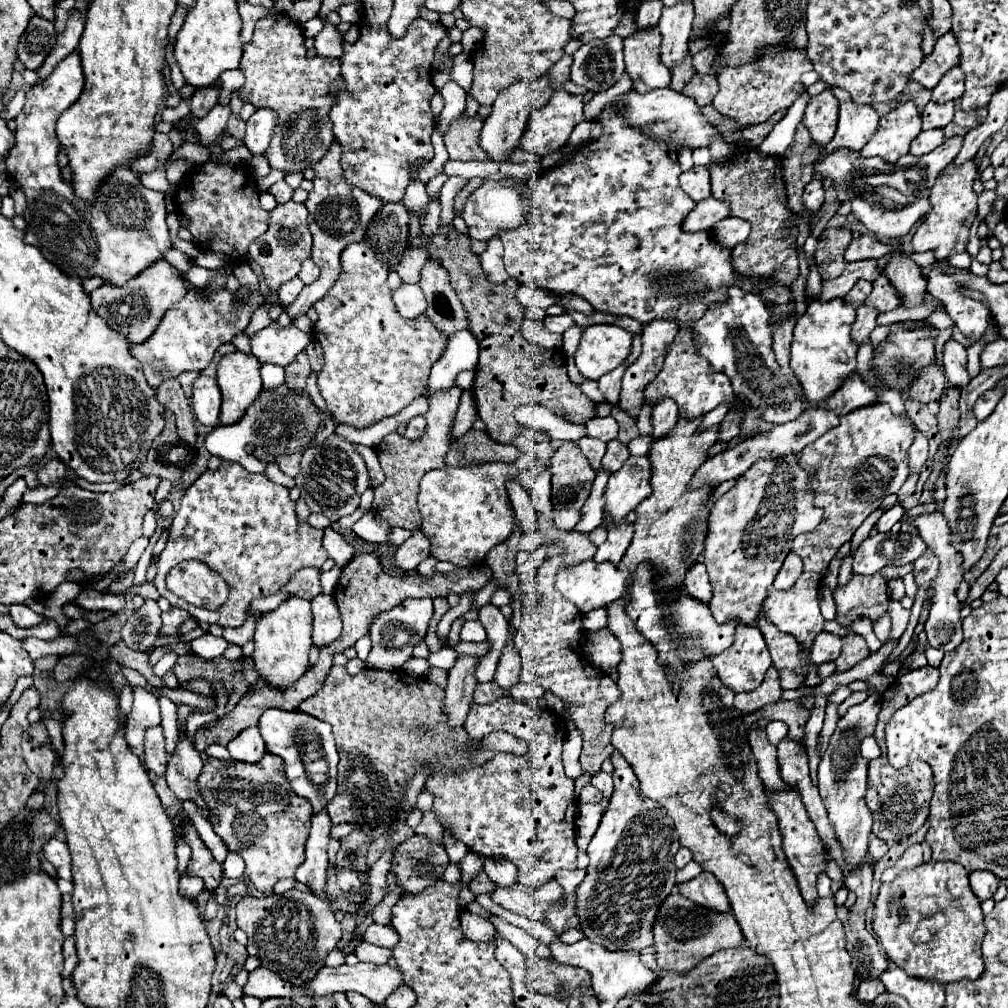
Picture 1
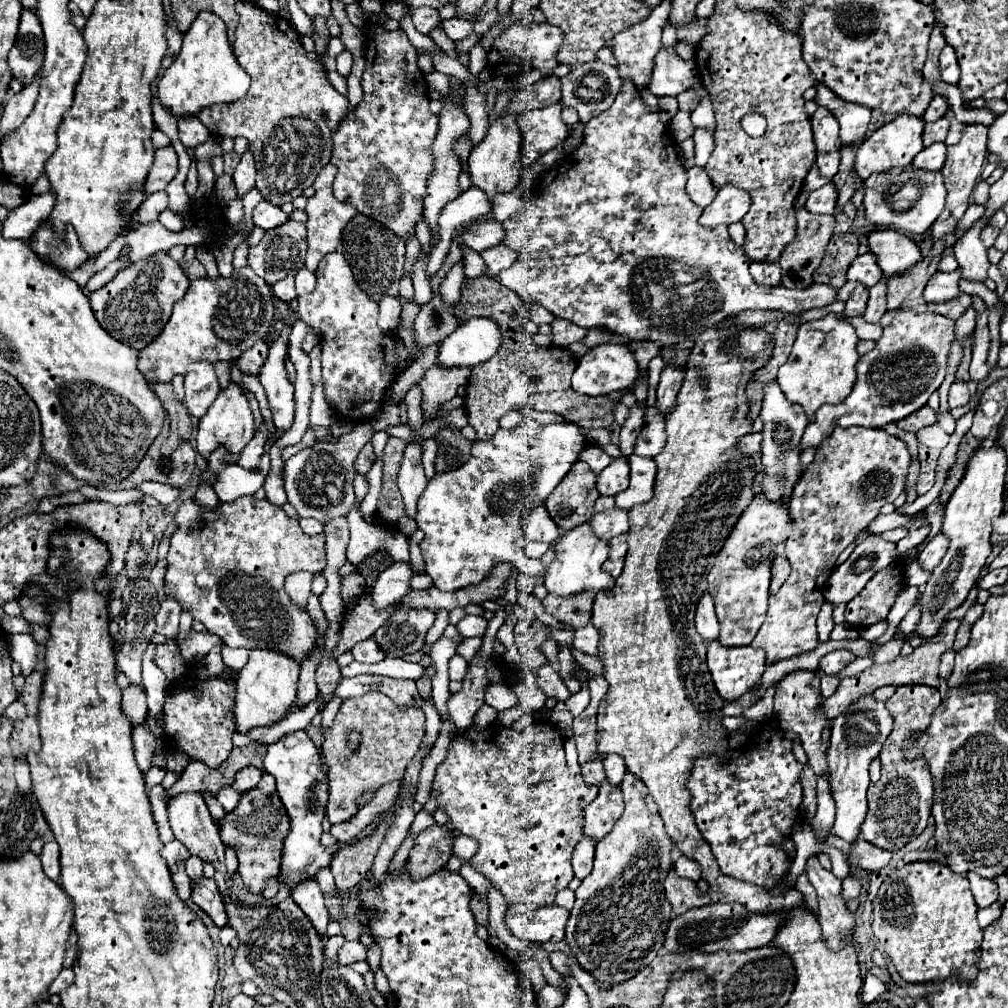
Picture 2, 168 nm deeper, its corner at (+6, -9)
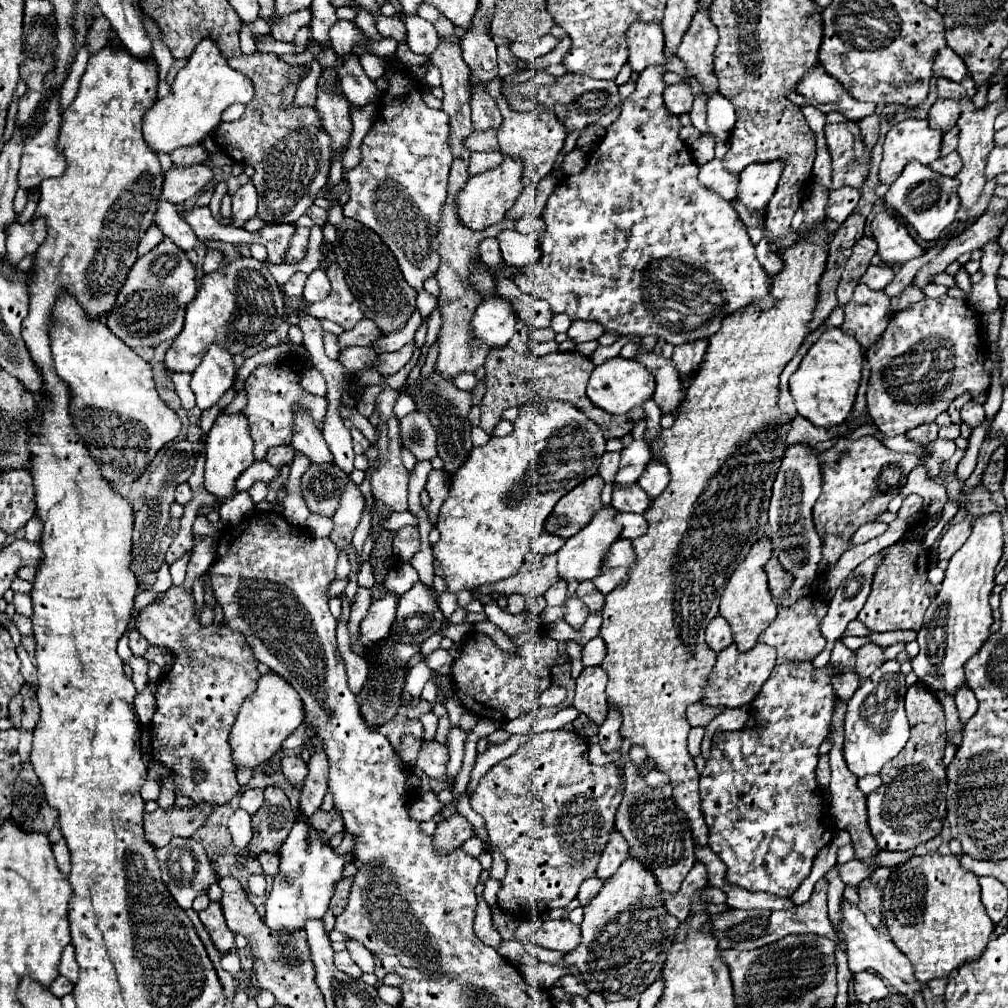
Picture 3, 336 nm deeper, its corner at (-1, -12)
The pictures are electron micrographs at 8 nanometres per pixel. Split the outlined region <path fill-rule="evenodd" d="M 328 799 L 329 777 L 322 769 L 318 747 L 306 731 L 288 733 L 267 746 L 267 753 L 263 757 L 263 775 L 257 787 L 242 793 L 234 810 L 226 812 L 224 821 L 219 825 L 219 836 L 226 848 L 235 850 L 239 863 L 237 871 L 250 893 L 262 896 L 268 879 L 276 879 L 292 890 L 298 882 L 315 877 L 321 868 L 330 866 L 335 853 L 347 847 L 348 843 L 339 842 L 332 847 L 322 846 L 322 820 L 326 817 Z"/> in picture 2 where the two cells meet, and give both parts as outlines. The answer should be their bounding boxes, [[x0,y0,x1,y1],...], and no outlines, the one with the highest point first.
[[263,731,348,890],[219,772,290,896]]

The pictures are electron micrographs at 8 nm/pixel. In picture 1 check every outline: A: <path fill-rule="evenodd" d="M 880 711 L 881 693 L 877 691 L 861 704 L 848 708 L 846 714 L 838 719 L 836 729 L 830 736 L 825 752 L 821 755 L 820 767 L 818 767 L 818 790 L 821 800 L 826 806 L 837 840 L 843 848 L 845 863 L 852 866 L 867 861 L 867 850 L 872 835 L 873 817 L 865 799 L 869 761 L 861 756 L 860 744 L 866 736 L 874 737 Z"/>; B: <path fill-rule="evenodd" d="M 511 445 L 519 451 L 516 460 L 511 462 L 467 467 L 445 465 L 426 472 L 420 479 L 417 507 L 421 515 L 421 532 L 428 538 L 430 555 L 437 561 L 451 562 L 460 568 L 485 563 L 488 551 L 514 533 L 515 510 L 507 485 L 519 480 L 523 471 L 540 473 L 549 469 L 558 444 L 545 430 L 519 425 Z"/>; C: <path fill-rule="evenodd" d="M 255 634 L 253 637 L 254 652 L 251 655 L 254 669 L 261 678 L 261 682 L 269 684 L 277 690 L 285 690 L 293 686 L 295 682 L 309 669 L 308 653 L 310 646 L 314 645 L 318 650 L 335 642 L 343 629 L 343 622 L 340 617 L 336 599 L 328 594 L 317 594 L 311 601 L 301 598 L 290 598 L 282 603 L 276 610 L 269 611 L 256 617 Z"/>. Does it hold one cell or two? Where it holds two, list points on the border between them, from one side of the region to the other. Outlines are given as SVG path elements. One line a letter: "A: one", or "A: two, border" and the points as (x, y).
A: one
B: one
C: two, border (311, 601), (311, 642), (313, 644)

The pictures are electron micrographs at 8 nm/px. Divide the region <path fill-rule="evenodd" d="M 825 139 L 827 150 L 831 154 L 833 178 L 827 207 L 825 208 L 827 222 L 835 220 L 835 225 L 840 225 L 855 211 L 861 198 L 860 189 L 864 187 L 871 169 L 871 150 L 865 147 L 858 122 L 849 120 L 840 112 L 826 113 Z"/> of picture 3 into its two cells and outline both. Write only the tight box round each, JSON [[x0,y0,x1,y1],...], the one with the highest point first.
[[825,112,871,189],[825,186,861,225]]

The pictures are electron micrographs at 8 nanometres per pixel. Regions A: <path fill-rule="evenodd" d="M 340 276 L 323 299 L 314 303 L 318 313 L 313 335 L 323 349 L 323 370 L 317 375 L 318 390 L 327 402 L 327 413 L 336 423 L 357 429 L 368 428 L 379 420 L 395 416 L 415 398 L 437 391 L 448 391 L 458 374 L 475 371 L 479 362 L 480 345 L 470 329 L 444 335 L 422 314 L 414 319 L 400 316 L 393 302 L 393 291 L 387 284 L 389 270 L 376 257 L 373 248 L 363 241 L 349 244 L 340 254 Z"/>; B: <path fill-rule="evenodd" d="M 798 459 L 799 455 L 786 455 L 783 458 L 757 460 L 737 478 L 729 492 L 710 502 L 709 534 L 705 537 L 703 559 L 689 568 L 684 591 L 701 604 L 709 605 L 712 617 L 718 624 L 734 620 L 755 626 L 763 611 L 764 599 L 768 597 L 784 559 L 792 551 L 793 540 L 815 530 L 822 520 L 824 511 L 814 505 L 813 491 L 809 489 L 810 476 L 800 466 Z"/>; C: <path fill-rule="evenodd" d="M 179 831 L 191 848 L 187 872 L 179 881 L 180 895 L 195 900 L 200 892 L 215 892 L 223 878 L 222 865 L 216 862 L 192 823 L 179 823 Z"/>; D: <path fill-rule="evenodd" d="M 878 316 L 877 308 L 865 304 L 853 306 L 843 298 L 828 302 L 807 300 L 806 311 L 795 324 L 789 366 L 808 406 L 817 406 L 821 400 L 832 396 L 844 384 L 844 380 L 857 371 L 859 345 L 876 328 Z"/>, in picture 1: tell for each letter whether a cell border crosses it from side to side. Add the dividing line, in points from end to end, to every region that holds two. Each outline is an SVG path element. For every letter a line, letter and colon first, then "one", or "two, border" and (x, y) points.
A: two, border (448, 336), (443, 352), (431, 365), (427, 377), (426, 392)
B: two, border (702, 561), (712, 589), (709, 604)
C: two, border (187, 872), (196, 875), (202, 881), (204, 888)
D: two, border (856, 306), (855, 320), (851, 324), (850, 334), (859, 344)

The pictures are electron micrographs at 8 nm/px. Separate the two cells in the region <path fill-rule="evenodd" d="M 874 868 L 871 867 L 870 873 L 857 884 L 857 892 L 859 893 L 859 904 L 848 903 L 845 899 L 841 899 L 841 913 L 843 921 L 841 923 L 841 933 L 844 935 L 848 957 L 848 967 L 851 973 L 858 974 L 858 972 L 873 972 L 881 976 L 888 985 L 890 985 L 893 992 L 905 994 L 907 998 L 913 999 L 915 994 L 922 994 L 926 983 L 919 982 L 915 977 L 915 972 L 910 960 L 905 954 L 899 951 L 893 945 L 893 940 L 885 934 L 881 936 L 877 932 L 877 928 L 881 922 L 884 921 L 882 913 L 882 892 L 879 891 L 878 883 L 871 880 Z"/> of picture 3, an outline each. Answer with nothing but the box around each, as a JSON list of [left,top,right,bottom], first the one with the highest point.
[[857,867,884,928],[841,899,927,999]]

